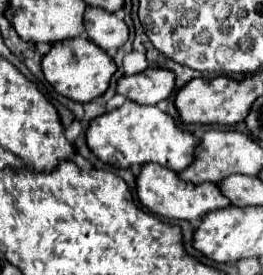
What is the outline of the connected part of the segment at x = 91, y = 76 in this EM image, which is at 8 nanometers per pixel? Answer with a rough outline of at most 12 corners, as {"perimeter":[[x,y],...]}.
{"perimeter":[[85,35],[55,43],[45,79],[73,101],[107,91],[115,61]]}

